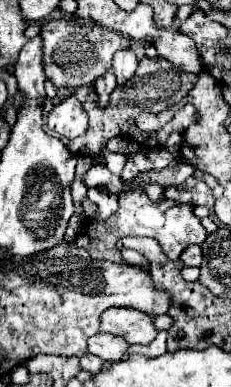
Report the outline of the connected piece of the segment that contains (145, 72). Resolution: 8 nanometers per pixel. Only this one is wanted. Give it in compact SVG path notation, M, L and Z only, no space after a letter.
M143 58L139 62L139 68L135 72L135 78L131 78L131 84L127 84L127 88L121 88L121 98L119 104L111 102L105 110L101 110L95 104L95 90L93 88L81 88L75 96L77 100L83 104L87 116L89 116L89 128L81 138L75 140L67 140L67 148L73 154L97 154L99 148L103 148L107 144L109 138L119 136L119 134L127 134L133 138L141 138L139 136L139 128L135 126L135 118L139 112L161 112L163 108L169 108L171 104L177 104L181 98L185 98L191 88L197 82L197 74L187 74L179 68L175 68L169 60L165 58Z

